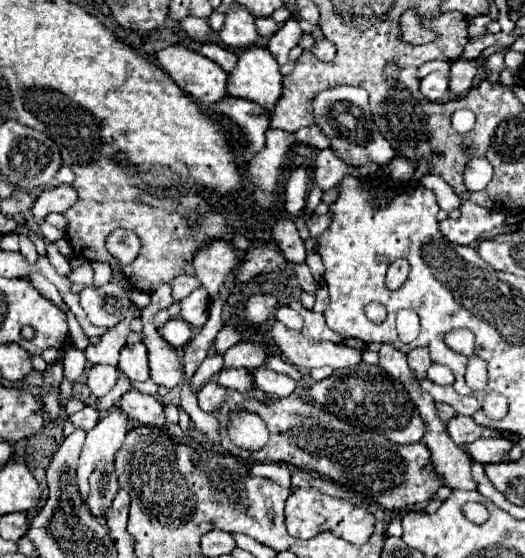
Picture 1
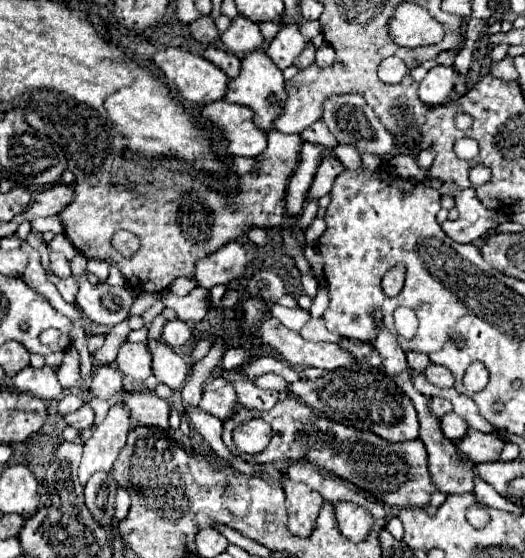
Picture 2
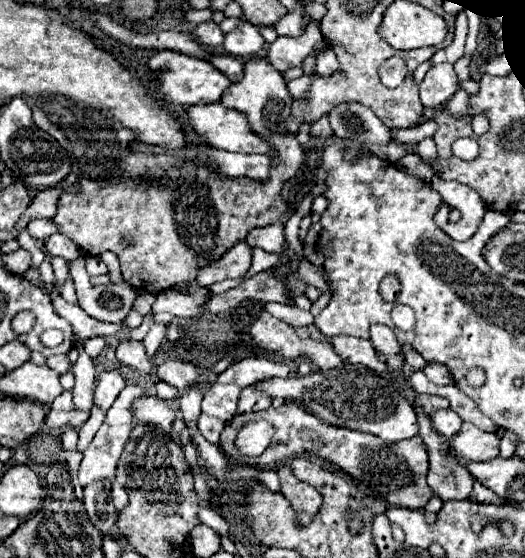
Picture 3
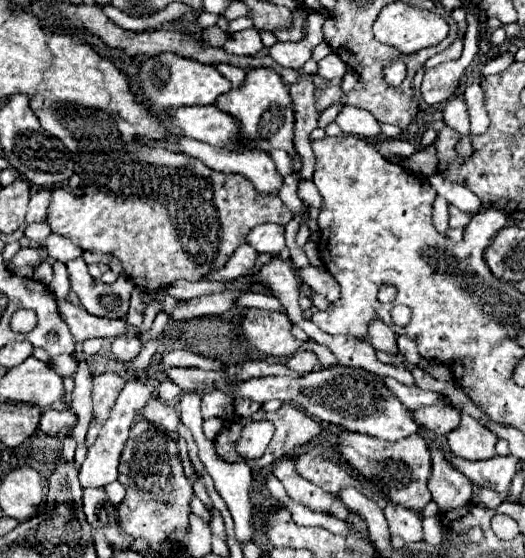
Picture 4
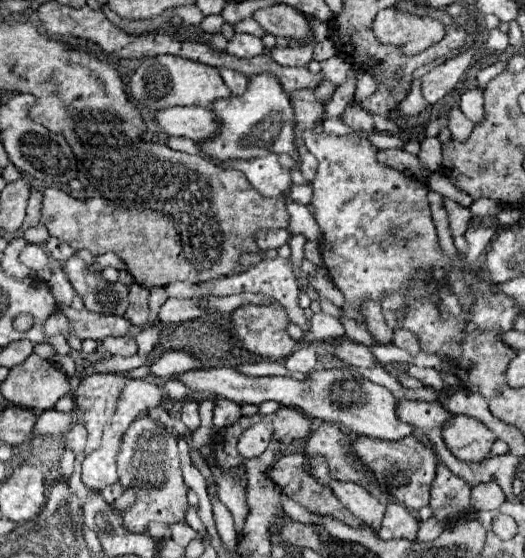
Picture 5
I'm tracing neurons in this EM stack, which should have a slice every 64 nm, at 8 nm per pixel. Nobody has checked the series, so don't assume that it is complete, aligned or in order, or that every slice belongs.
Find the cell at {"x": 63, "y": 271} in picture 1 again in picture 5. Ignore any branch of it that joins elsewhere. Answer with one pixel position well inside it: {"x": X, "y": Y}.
{"x": 59, "y": 284}

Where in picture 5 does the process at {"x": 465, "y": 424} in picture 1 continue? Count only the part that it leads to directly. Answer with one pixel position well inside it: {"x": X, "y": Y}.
{"x": 421, "y": 415}

